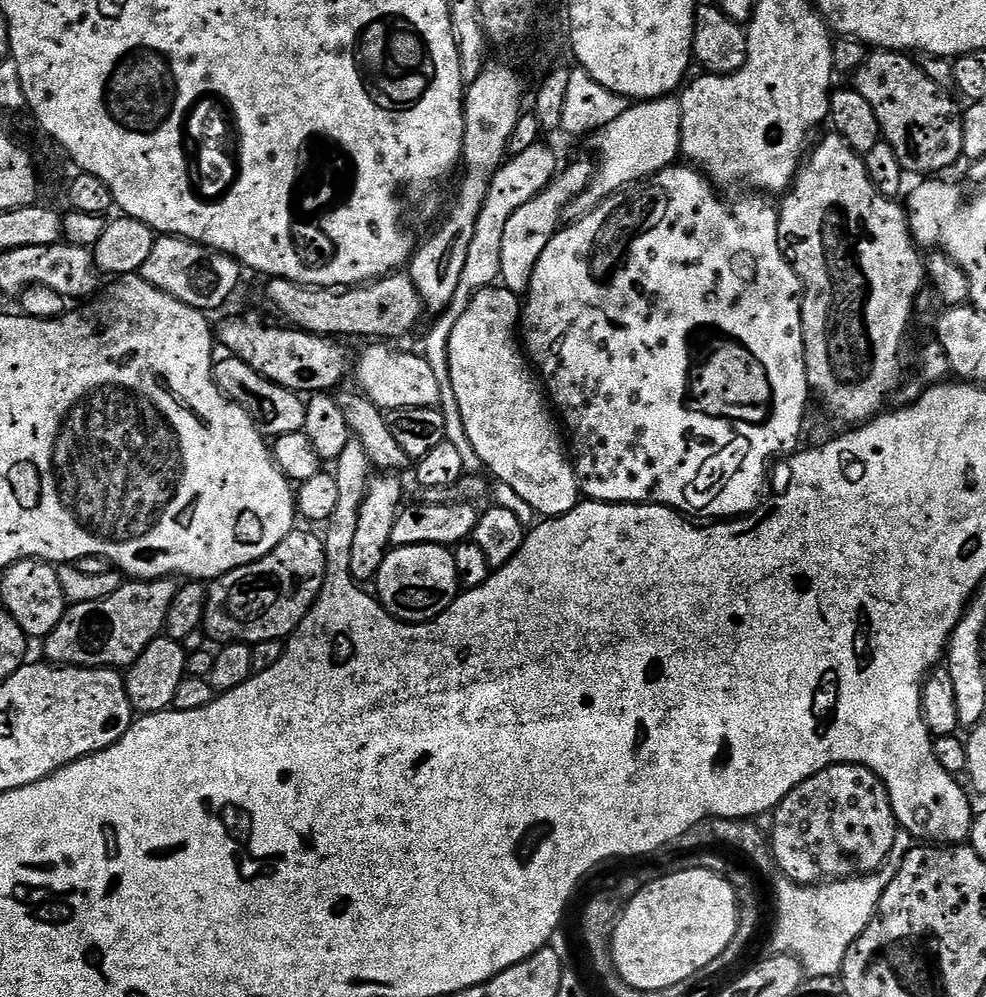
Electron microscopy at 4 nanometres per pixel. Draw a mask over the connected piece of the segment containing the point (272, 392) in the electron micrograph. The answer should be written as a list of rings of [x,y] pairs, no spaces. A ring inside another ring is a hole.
[[[225,355],[225,360],[217,359],[212,366],[212,376],[229,400],[245,408],[256,421],[256,427],[265,437],[275,438],[282,434],[303,432],[306,422],[306,404],[297,393],[284,389],[267,380],[258,370],[251,369],[246,362],[234,355]]]

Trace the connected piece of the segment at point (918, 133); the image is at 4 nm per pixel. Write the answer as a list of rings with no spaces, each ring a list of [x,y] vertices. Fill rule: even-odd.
[[[876,50],[869,55],[869,58],[861,68],[855,69],[854,87],[856,91],[862,94],[862,98],[866,98],[866,102],[870,102],[870,110],[874,110],[874,118],[878,118],[880,123],[880,134],[883,143],[889,144],[894,150],[894,154],[898,154],[898,162],[904,167],[905,173],[912,174],[912,172],[928,172],[924,174],[944,174],[944,171],[951,166],[957,159],[958,161],[963,157],[964,151],[962,150],[962,126],[960,125],[958,116],[958,108],[956,112],[956,104],[948,97],[949,93],[938,87],[934,82],[930,82],[930,78],[926,78],[923,67],[919,63],[915,64],[911,55],[904,52],[889,52],[887,50]]]

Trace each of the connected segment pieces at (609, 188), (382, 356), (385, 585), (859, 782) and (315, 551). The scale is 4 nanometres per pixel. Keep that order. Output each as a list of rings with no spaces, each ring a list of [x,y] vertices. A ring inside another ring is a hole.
[[[675,95],[662,96],[659,100],[642,100],[633,103],[626,114],[614,118],[610,126],[602,126],[595,133],[596,148],[600,151],[600,164],[595,169],[588,189],[568,205],[567,215],[579,218],[593,212],[600,203],[615,192],[639,184],[663,168],[673,167],[680,156],[682,142],[682,110]]]
[[[372,342],[368,349],[355,361],[354,380],[356,378],[359,391],[370,397],[385,413],[397,412],[403,408],[435,408],[439,405],[440,394],[436,375],[430,363],[423,355],[415,356],[412,352],[395,352],[392,346],[384,342]]]
[[[443,544],[393,547],[376,575],[375,595],[387,612],[405,624],[425,624],[438,618],[462,591],[452,554],[453,549]]]
[[[835,764],[810,778],[806,778],[806,782],[794,786],[794,790],[790,790],[790,794],[786,794],[784,801],[774,809],[772,818],[772,828],[770,827],[772,859],[775,867],[777,869],[781,868],[784,871],[783,875],[787,879],[793,880],[795,884],[818,884],[830,880],[851,880],[854,876],[869,876],[871,872],[876,872],[887,864],[888,855],[894,846],[894,838],[898,835],[898,825],[894,814],[894,806],[890,802],[890,794],[886,790],[882,778],[878,778],[878,774],[874,774],[864,764]]]
[[[294,530],[270,554],[211,581],[204,615],[205,633],[226,644],[284,640],[312,609],[326,578],[324,542],[312,532]]]

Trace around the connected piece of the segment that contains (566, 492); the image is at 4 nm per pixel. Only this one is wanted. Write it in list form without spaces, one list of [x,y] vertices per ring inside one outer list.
[[[503,286],[482,289],[473,297],[466,314],[459,319],[450,336],[450,376],[453,379],[455,397],[458,398],[458,410],[462,410],[462,422],[466,422],[470,443],[474,446],[481,465],[485,469],[489,468],[497,476],[495,479],[499,483],[510,486],[510,490],[514,490],[514,494],[518,494],[522,502],[536,511],[537,517],[555,518],[574,510],[581,503],[582,493],[573,461],[566,451],[565,437],[550,407],[549,397],[522,347],[522,340],[518,335],[521,324],[521,297]]]

